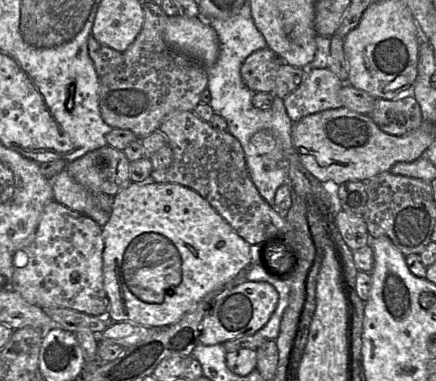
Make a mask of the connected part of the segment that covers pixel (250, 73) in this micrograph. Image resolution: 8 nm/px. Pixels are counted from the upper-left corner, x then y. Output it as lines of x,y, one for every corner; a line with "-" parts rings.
270,48
251,53
241,66
241,77
254,92
271,92
280,66
284,63

